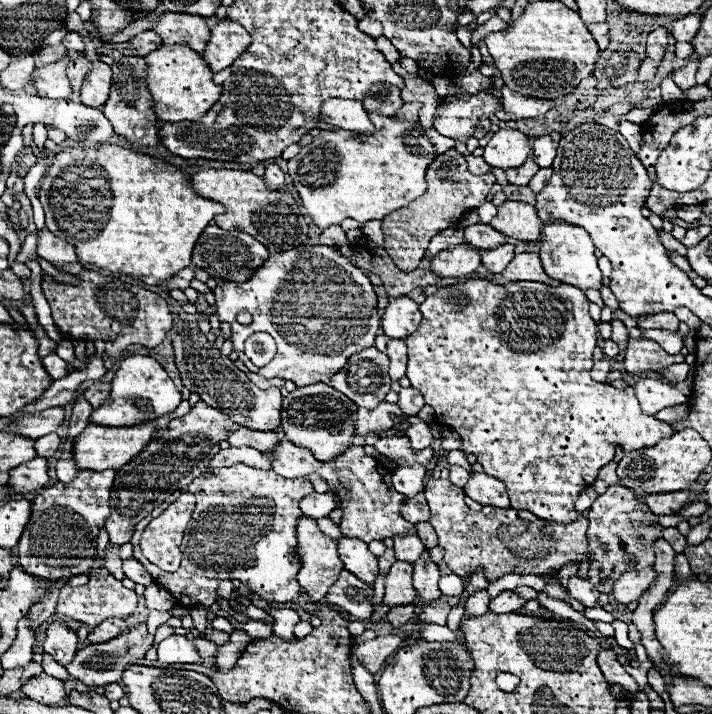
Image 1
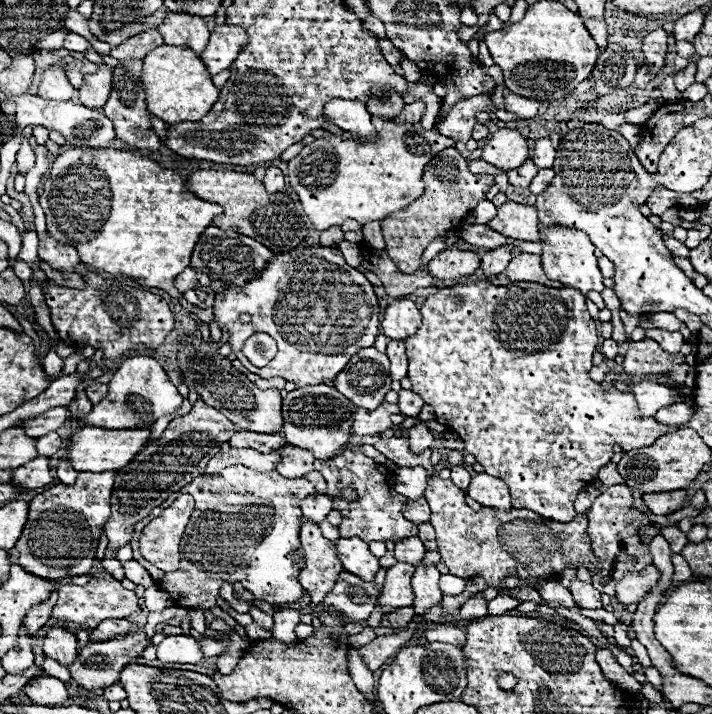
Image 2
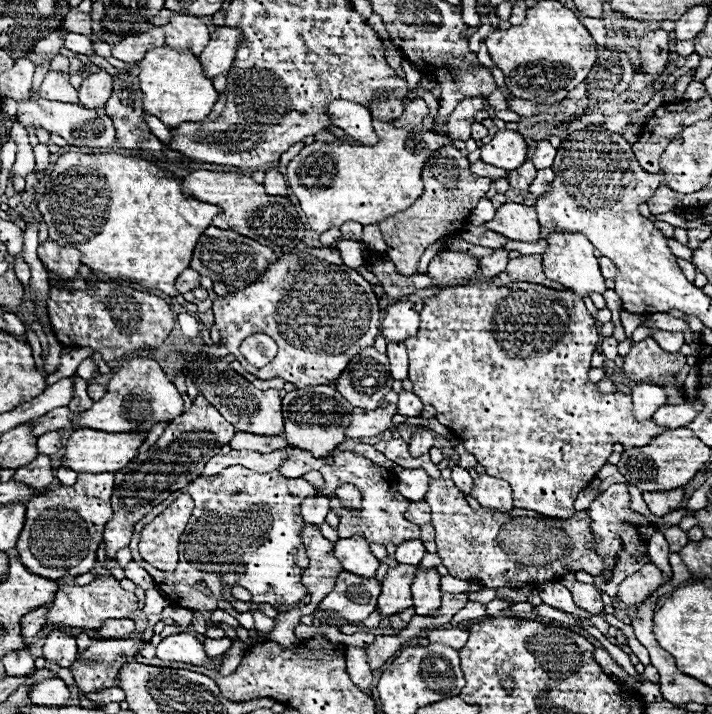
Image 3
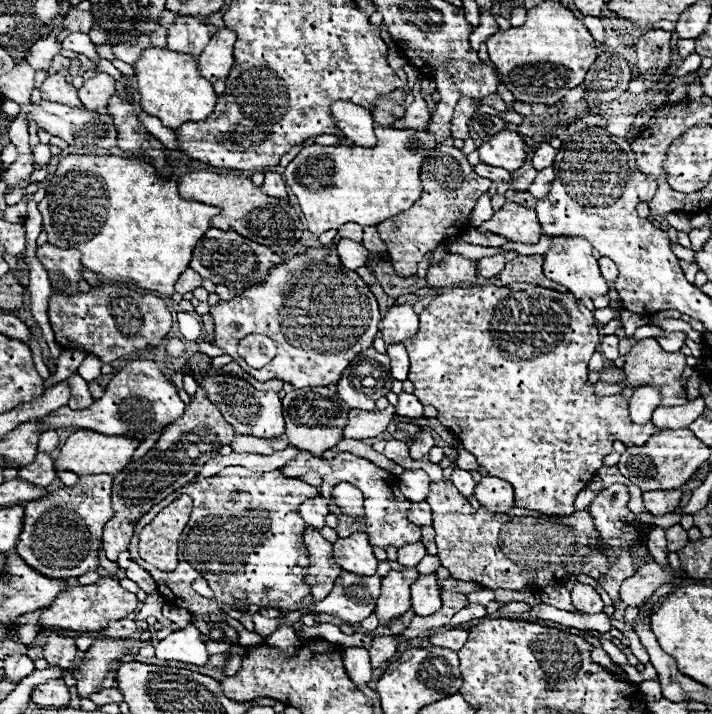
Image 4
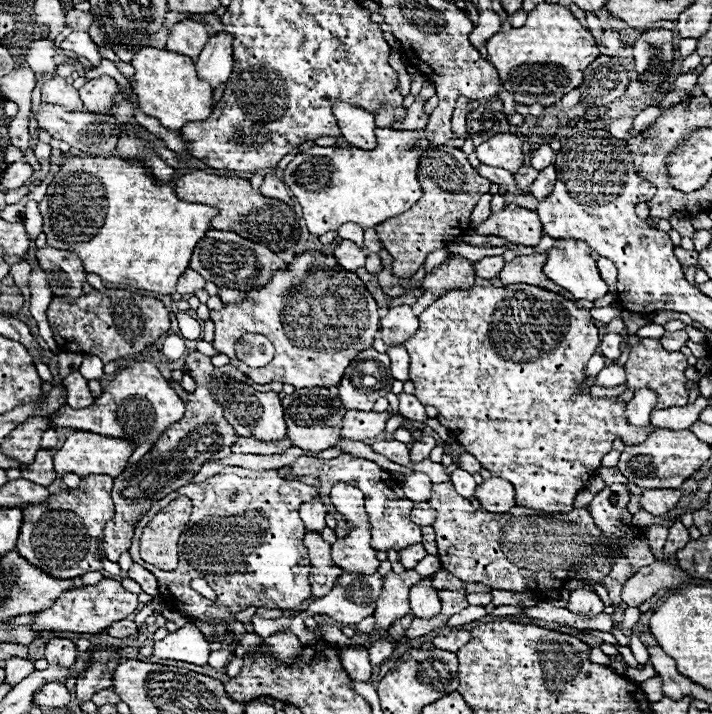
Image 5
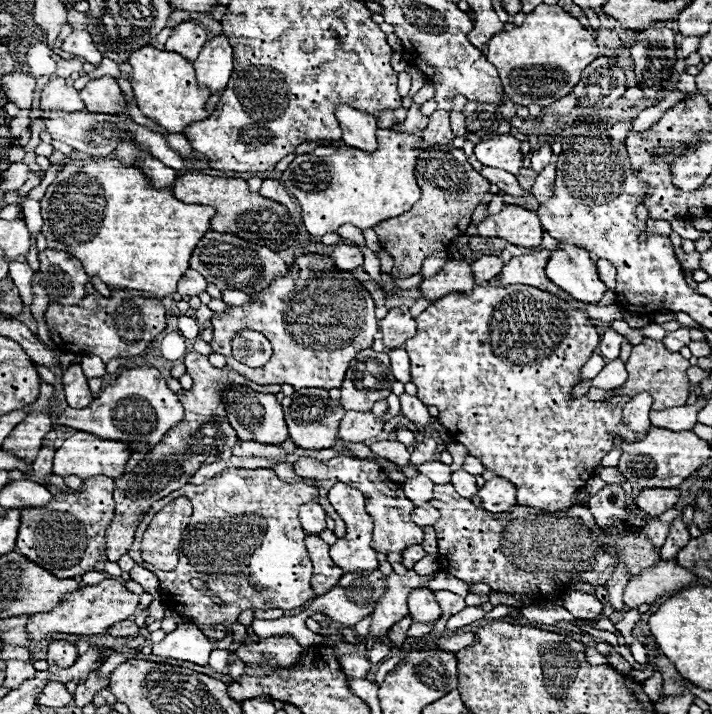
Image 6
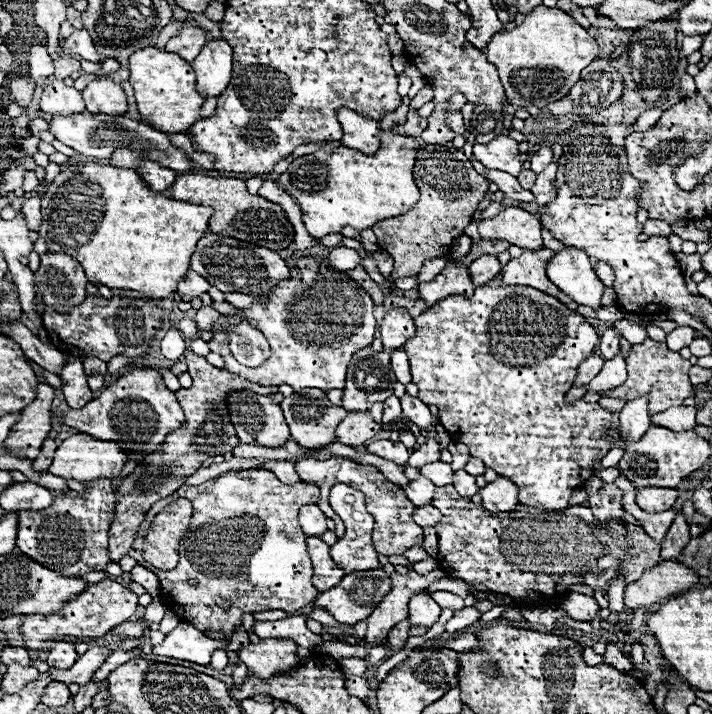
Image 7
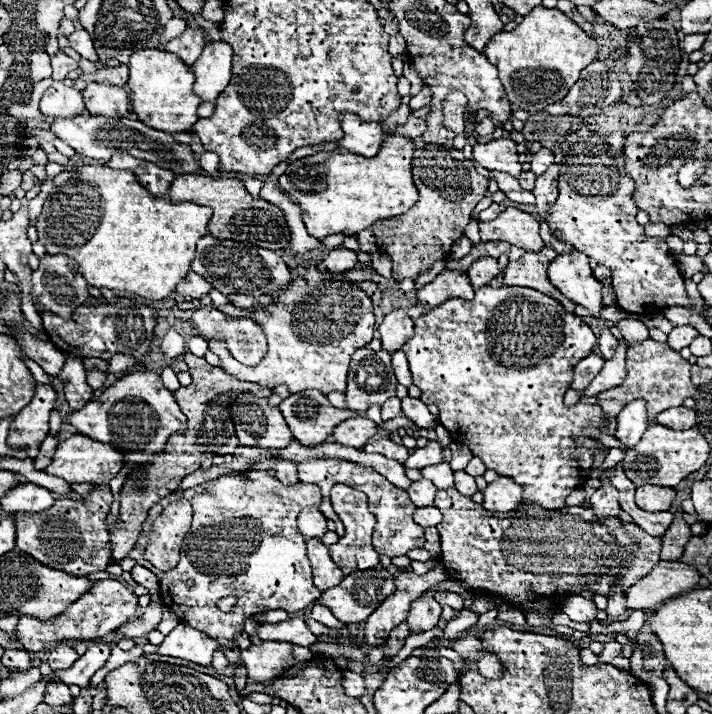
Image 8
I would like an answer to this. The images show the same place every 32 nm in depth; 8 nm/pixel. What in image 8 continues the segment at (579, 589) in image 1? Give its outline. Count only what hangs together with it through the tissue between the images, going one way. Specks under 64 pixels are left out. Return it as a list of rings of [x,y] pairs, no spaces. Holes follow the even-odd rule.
[[[570,596],[568,600],[564,600],[562,612],[570,616],[570,620],[574,622],[594,622],[596,620],[596,606],[592,600],[586,600],[584,596]]]

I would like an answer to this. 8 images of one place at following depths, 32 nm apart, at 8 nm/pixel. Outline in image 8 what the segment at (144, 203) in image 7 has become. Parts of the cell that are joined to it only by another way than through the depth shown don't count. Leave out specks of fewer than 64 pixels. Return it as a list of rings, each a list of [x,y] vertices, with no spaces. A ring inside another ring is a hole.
[[[82,166],[74,172],[62,172],[54,178],[52,194],[42,206],[42,214],[36,220],[36,230],[46,254],[62,252],[74,262],[74,270],[80,272],[86,282],[98,290],[122,290],[138,294],[146,300],[168,298],[178,282],[188,274],[196,254],[198,238],[208,234],[206,224],[212,216],[212,208],[200,204],[172,204],[166,198],[150,196],[132,172],[112,170],[104,166]]]

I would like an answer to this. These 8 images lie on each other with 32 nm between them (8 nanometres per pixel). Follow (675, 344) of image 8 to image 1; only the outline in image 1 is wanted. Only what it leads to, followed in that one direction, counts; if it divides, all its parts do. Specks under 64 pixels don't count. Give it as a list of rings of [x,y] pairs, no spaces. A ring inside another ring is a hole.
[[[650,328],[650,330],[644,330],[644,338],[656,340],[662,346],[662,350],[666,350],[668,354],[678,354],[682,350],[682,336],[678,332]]]

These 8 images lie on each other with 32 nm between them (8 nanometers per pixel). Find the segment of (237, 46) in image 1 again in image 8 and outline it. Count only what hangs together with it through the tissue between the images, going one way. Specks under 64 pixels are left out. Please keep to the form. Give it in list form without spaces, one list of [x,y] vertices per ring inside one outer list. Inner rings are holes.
[[[210,42],[194,64],[194,94],[212,102],[228,86],[232,70],[232,48],[224,42]]]

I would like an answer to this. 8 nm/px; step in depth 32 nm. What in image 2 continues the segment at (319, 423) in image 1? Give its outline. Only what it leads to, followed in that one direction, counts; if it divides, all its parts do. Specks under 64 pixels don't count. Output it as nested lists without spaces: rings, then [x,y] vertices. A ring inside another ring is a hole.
[[[320,384],[320,386],[304,386],[298,390],[288,392],[288,396],[282,400],[282,416],[284,416],[284,438],[288,444],[310,450],[316,458],[328,460],[336,452],[342,450],[342,446],[350,440],[348,428],[352,426],[352,412],[356,406],[340,396],[336,388]]]

